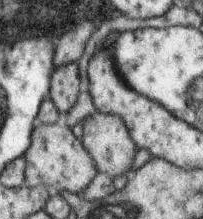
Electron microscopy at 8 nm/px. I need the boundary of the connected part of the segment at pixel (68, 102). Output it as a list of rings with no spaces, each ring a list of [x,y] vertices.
[[[70,63],[56,68],[52,73],[53,87],[51,99],[59,112],[67,112],[74,106],[80,91],[78,63]]]

